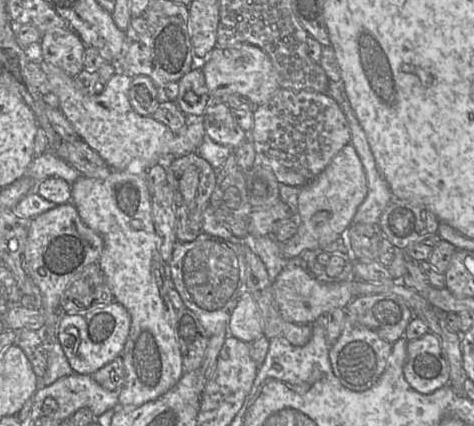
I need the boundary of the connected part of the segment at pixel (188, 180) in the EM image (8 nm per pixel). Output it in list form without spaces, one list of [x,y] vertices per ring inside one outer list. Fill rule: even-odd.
[[[191,153],[167,160],[165,171],[167,183],[174,195],[177,239],[181,242],[191,242],[202,232],[202,214],[210,206],[210,199],[216,185],[215,170],[198,154]]]

